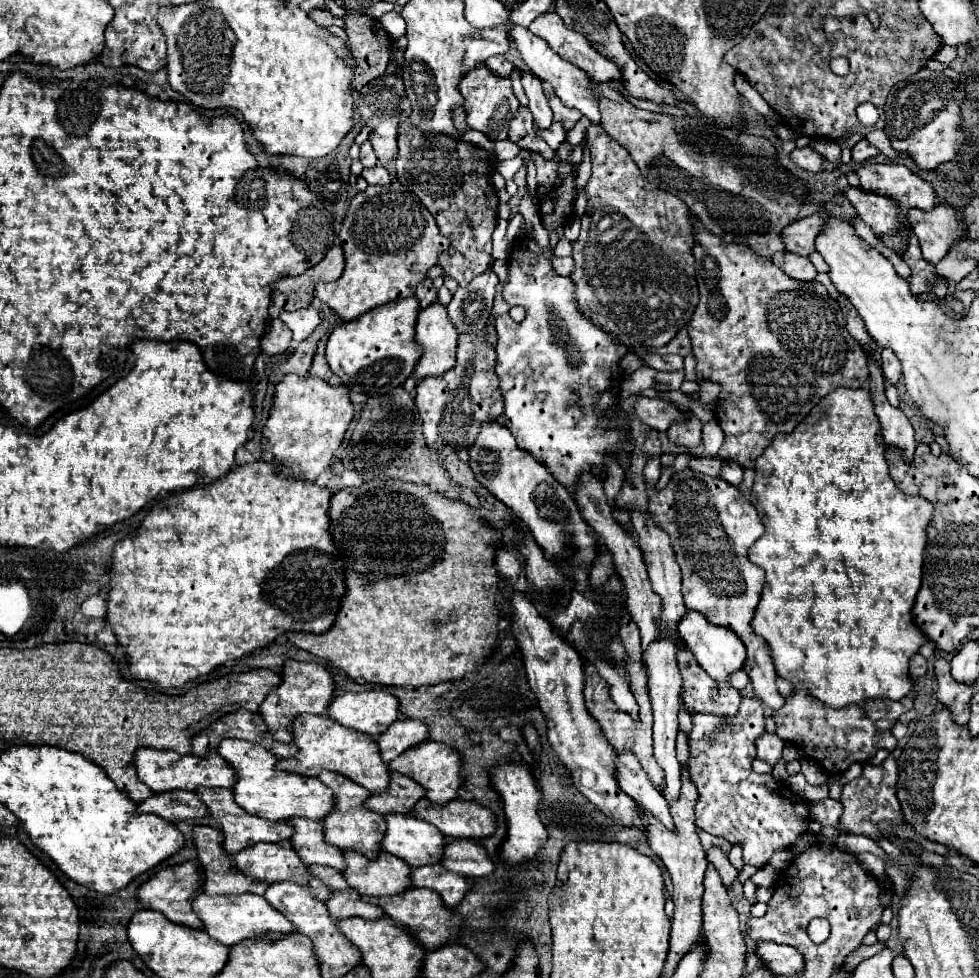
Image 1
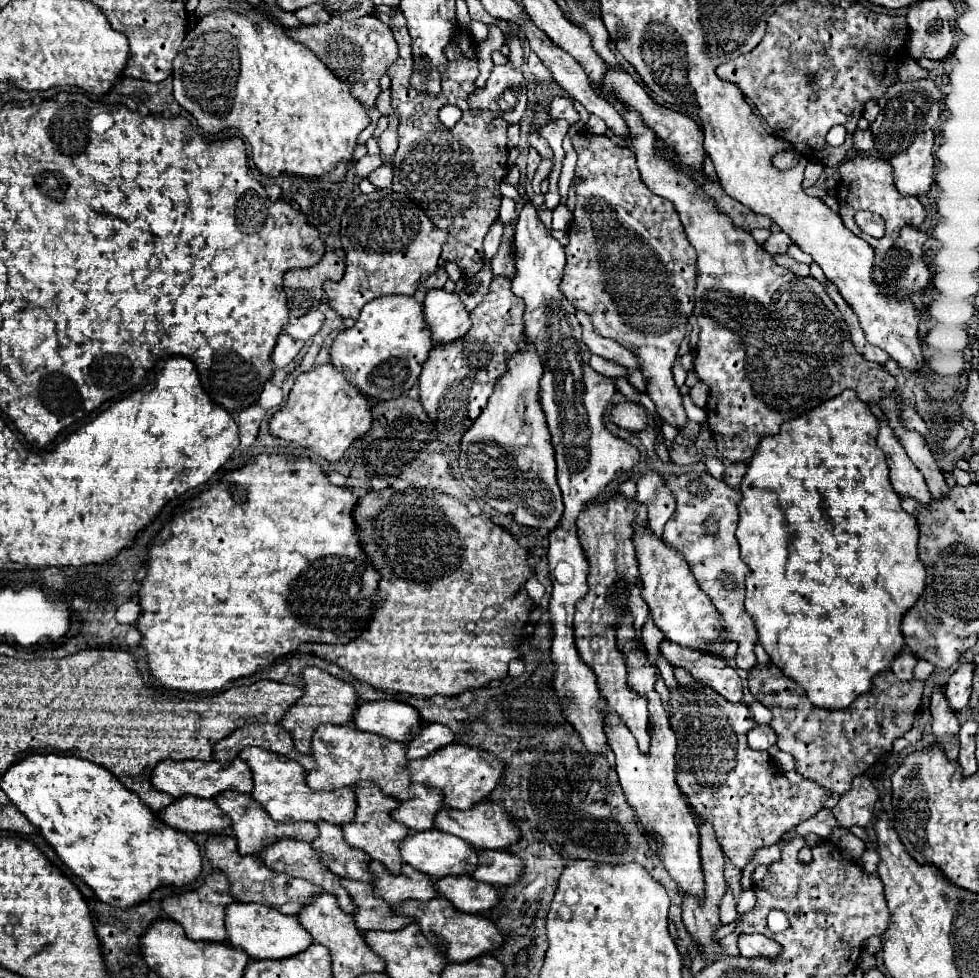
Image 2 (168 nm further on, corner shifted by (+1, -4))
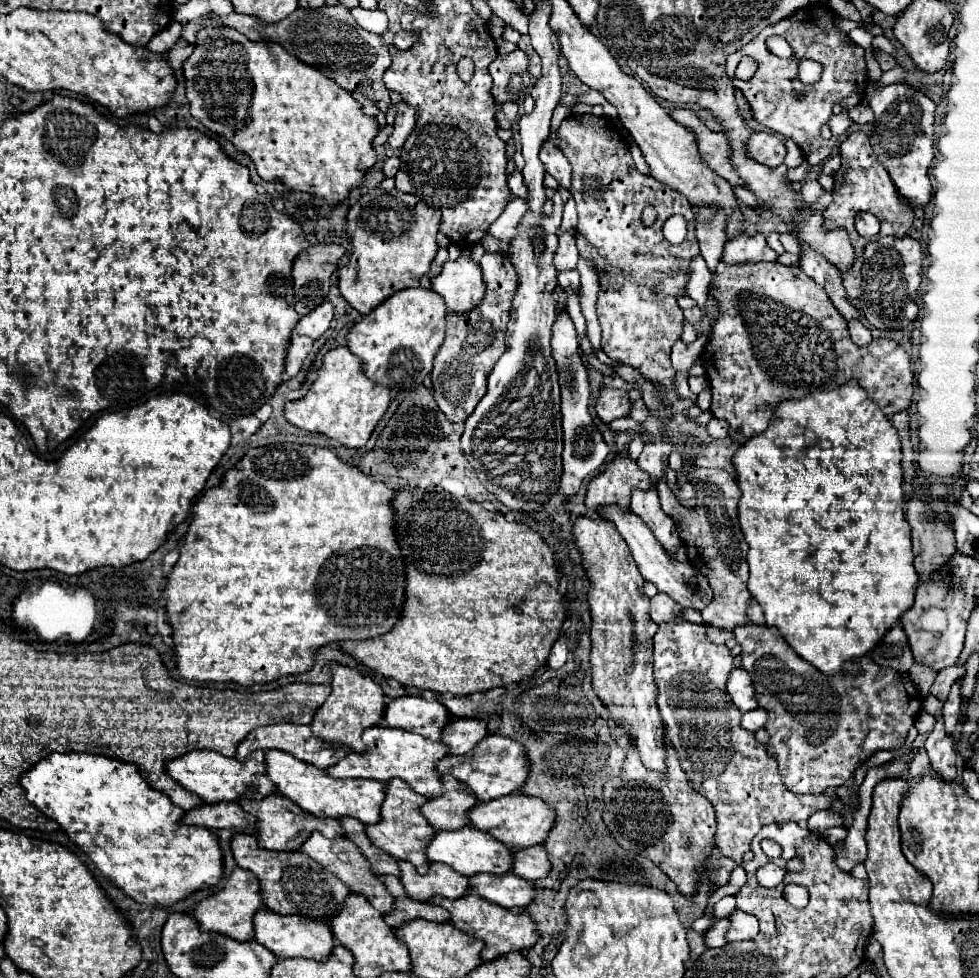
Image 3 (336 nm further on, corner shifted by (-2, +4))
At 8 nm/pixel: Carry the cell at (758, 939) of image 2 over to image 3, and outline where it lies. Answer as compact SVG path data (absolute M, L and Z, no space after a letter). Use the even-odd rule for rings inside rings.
M734 909L730 913L730 921L732 921L732 925L730 925L728 933L726 933L728 941L748 941L748 939L754 939L760 933L758 919L754 915L750 915L750 913Z

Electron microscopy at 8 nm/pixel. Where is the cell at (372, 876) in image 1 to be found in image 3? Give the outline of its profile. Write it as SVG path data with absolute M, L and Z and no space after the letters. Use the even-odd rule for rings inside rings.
M398 861L400 881L410 899L430 901L434 895L456 899L458 895L468 893L468 877L458 875L452 867L442 863L430 863L428 873L420 875L412 863Z

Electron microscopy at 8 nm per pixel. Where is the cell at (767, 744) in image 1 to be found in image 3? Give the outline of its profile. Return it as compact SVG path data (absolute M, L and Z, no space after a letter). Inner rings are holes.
M754 709L754 711L748 711L748 713L744 713L744 717L742 717L742 727L746 729L746 731L750 731L750 733L756 733L758 729L762 729L764 727L764 723L766 723L766 711L764 709Z

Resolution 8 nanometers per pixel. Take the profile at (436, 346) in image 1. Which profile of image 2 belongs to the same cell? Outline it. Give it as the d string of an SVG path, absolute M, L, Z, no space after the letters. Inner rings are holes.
M431 289L427 291L423 305L435 343L451 343L471 329L471 317L455 291Z

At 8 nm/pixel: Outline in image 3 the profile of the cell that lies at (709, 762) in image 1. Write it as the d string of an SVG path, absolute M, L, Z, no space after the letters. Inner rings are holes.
M658 593L650 599L650 617L658 623L658 633L654 635L654 679L658 683L658 707L662 711L662 719L666 723L666 737L672 743L672 749L678 753L680 767L688 775L688 783L694 791L702 793L716 809L716 843L724 857L730 857L738 865L746 851L750 851L750 843L756 833L770 823L780 821L806 821L812 813L828 809L832 799L824 793L792 793L786 789L784 779L778 771L778 759L768 753L768 749L756 741L754 733L744 731L740 727L740 717L744 715L738 707L734 707L728 691L726 679L732 671L732 651L728 645L716 645L706 635L706 625L686 623L686 619L678 619L674 611L678 611L678 603L672 601L666 593Z

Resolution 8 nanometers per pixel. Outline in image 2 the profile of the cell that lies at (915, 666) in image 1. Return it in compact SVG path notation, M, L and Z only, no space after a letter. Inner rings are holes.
M903 649L891 663L891 671L895 673L897 679L911 679L913 677L913 667L915 667L917 659L907 651Z

